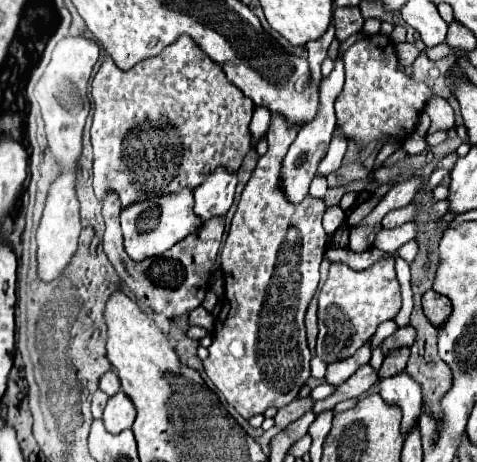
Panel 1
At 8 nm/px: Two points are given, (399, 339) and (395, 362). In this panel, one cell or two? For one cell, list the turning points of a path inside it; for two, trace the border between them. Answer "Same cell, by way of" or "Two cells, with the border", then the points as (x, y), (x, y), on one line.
Two cells, with the border (384, 357), (388, 356), (389, 352), (393, 352), (393, 350), (400, 350), (401, 348), (406, 347), (410, 348)

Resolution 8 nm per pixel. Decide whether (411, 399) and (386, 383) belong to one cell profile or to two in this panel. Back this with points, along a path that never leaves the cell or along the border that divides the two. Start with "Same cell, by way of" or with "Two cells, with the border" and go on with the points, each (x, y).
Same cell, by way of (412, 389)

